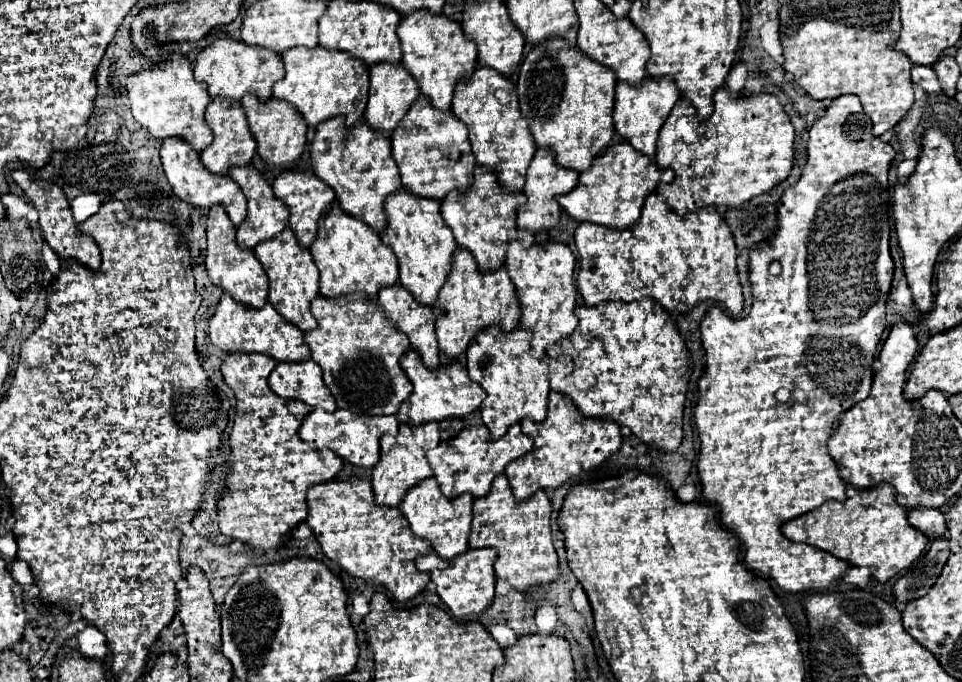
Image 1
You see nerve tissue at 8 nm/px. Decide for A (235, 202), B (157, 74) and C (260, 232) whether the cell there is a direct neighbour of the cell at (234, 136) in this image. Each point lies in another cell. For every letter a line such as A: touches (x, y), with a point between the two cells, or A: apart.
A: touches (209, 170)
B: touches (208, 127)
C: touches (237, 166)

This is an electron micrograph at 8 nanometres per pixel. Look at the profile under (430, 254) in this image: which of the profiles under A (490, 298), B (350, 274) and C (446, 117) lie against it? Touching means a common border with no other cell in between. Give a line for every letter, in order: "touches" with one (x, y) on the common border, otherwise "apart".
A: touches (447, 276)
B: touches (394, 254)
C: touches (421, 197)

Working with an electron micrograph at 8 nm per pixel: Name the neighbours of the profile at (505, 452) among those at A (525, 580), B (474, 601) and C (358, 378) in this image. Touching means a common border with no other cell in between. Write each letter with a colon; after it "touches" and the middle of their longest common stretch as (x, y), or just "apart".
A: touches (490, 487)
B: apart
C: apart

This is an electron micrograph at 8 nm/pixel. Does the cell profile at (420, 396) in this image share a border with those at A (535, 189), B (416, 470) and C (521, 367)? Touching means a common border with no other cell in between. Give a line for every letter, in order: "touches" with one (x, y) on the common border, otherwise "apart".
A: apart
B: touches (418, 426)
C: touches (478, 384)

